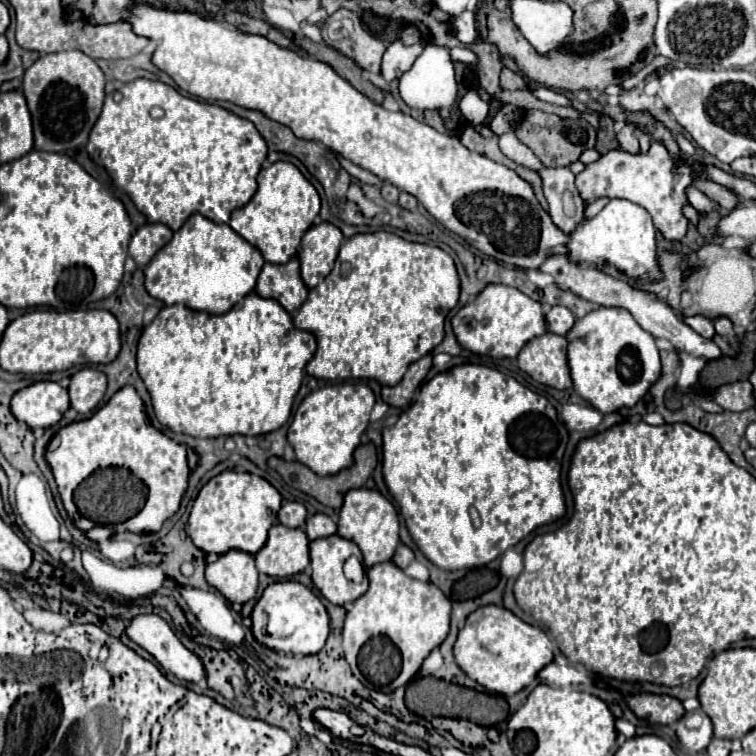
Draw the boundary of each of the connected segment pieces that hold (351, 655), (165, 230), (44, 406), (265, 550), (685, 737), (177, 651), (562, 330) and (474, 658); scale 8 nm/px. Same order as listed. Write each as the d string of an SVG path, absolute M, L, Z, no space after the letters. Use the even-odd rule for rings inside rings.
M391 561L373 565L367 571L367 579L367 593L363 593L347 611L347 619L341 631L343 649L353 675L361 683L389 693L397 687L407 685L419 671L429 651L443 643L449 633L451 603L433 583L423 583L407 577ZM395 649L399 649L399 657Z
M163 223L143 225L131 237L129 255L135 259L135 263L139 267L145 267L145 263L149 263L149 259L153 259L153 255L161 247L165 247L165 243L169 243L171 237L173 237L173 231L167 225L163 225Z
M37 381L17 391L11 399L13 415L19 421L27 423L31 429L55 425L63 417L67 407L67 389L55 381Z
M275 523L269 529L267 543L255 553L261 573L271 577L291 577L309 565L309 539L303 529L291 529Z
M697 709L695 713L703 719L701 725L695 727L695 729L689 729L685 725L685 719L681 719L677 723L677 737L679 737L679 743L685 749L689 749L689 751L703 751L703 749L707 749L709 741L713 739L713 725L711 725L711 719L705 715L705 711Z
M137 615L137 617L133 617L131 623L127 625L127 635L133 643L143 647L147 653L151 653L165 671L177 675L179 679L199 683L205 677L205 669L203 669L199 657L183 647L183 643L175 637L175 633L167 625L167 621L163 621L159 615Z
M553 307L547 315L545 315L545 321L547 321L547 329L551 333L557 333L557 335L567 335L575 323L575 315L567 309L567 307Z
M485 605L473 611L465 627L459 629L453 655L457 665L487 691L499 695L515 695L527 687L541 667L553 661L553 651L549 637L539 627L533 627L513 615L509 609L499 605Z

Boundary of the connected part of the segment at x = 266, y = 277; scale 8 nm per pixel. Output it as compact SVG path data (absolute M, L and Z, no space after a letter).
M297 257L289 259L283 265L265 263L257 279L255 291L263 299L277 299L277 303L281 303L281 307L285 307L285 311L289 313L295 313L309 293L301 279Z

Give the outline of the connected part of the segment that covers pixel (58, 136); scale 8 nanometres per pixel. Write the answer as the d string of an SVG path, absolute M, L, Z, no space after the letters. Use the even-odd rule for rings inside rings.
M61 51L41 55L23 79L23 93L33 117L37 151L67 151L87 143L105 97L105 75L99 65L81 51Z

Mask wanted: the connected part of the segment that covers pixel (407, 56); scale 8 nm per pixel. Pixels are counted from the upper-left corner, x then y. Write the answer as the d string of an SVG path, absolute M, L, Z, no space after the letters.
M401 39L393 41L385 55L383 55L383 63L381 63L381 77L385 81L393 81L399 79L417 59L417 55L423 51L423 43L415 43L415 45L405 45Z

